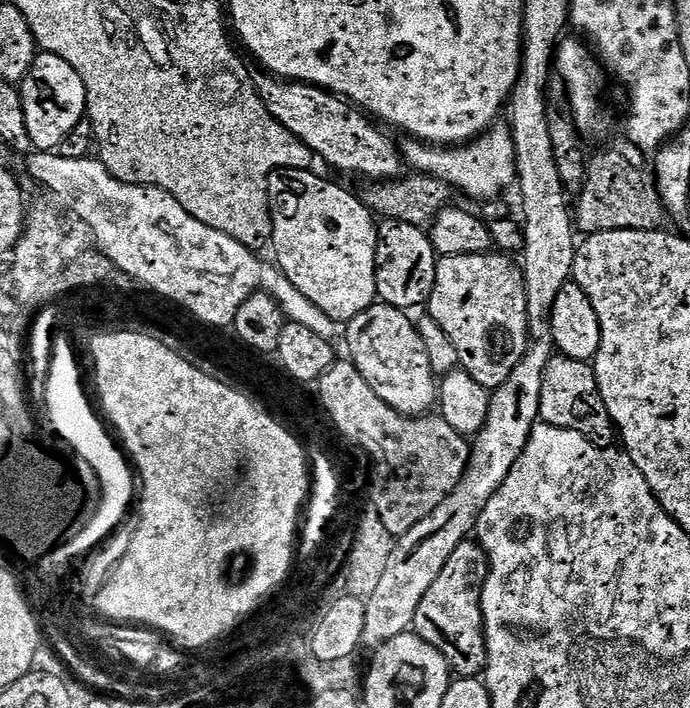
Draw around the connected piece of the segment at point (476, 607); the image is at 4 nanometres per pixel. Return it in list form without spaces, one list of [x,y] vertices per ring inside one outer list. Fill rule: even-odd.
[[[471,539],[454,546],[454,554],[446,558],[442,572],[434,578],[434,586],[426,590],[426,598],[418,602],[412,628],[434,650],[446,658],[449,669],[460,678],[476,678],[484,671],[484,629],[480,619],[480,591],[486,575],[486,557],[479,543]]]

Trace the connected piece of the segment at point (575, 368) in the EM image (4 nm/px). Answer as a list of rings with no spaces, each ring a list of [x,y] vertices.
[[[553,355],[552,361],[546,366],[546,374],[542,374],[540,420],[562,430],[574,430],[594,444],[608,446],[613,443],[612,419],[598,390],[595,367],[589,361]]]

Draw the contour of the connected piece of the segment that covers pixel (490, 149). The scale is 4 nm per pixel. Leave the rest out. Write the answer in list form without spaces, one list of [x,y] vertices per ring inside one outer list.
[[[493,126],[475,140],[469,140],[466,144],[459,146],[433,146],[425,144],[423,140],[415,138],[405,139],[405,144],[402,144],[402,160],[405,165],[409,164],[409,169],[425,172],[428,176],[438,178],[442,182],[446,182],[449,188],[457,193],[465,192],[470,199],[475,202],[483,202],[494,200],[505,195],[504,191],[508,187],[513,187],[516,178],[516,155],[514,154],[514,142],[512,141],[511,127]]]

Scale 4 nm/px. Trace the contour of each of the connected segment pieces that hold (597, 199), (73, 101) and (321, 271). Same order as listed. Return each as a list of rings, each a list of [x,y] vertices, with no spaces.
[[[600,152],[587,161],[583,184],[574,196],[574,224],[581,233],[609,232],[610,230],[642,230],[654,232],[663,229],[666,224],[664,203],[651,179],[644,177],[640,168],[635,168],[620,152]]]
[[[40,52],[30,66],[30,70],[24,75],[19,85],[22,106],[26,114],[26,130],[32,139],[33,149],[56,150],[78,126],[78,122],[85,119],[88,103],[86,102],[86,86],[82,78],[78,78],[78,70],[70,66],[62,58],[58,58],[49,52]]]
[[[277,168],[275,172],[268,175],[268,205],[272,215],[272,239],[270,241],[271,251],[276,251],[275,263],[286,278],[299,292],[306,294],[306,298],[322,310],[331,320],[337,322],[347,322],[353,320],[362,310],[366,310],[370,305],[377,303],[376,279],[374,278],[374,266],[376,265],[376,229],[378,227],[377,217],[364,205],[363,199],[352,192],[347,192],[340,184],[331,184],[328,180],[323,180],[320,176],[315,176],[315,171],[307,168]]]

